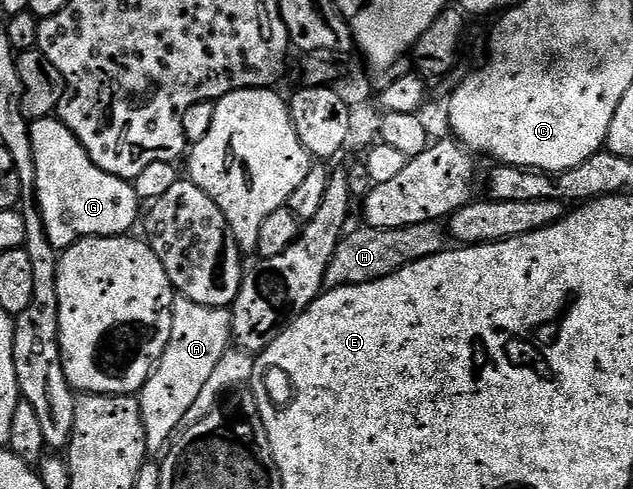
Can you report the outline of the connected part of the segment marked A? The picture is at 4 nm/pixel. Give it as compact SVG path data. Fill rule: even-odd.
M181 296L175 297L172 335L161 360L138 394L145 426L146 448L151 455L158 453L172 434L175 435L186 411L200 396L200 391L229 349L232 337L229 309L212 309Z

